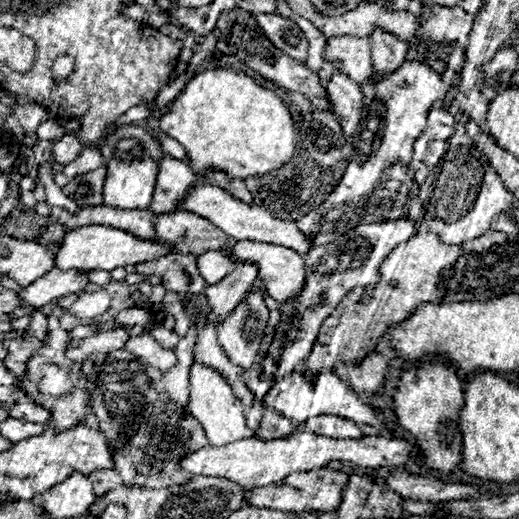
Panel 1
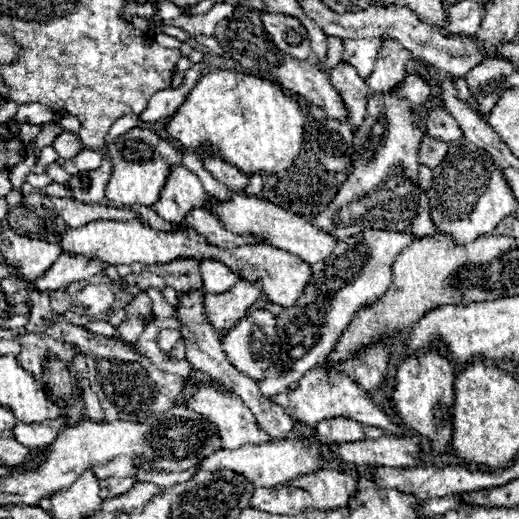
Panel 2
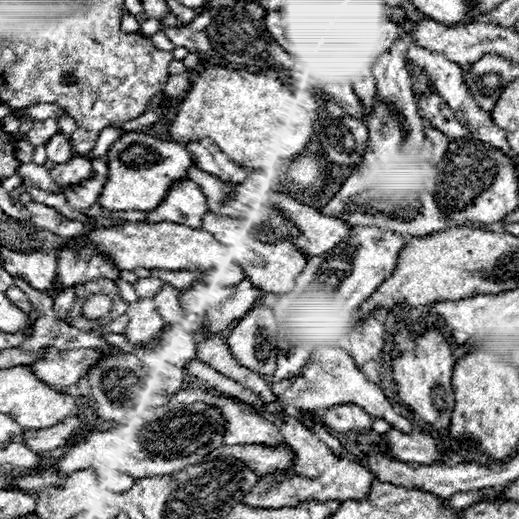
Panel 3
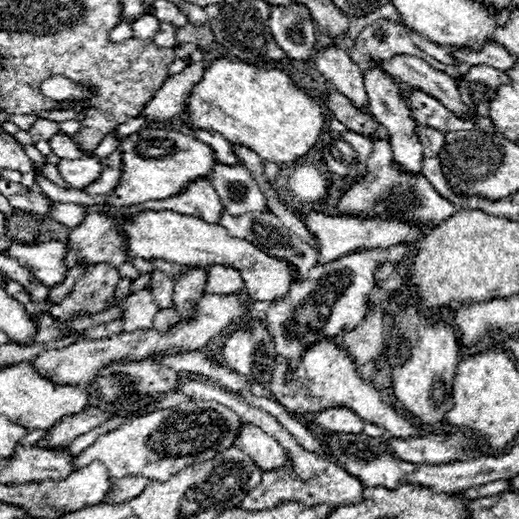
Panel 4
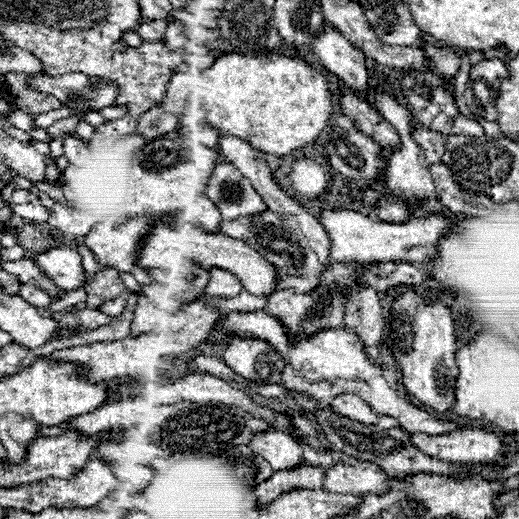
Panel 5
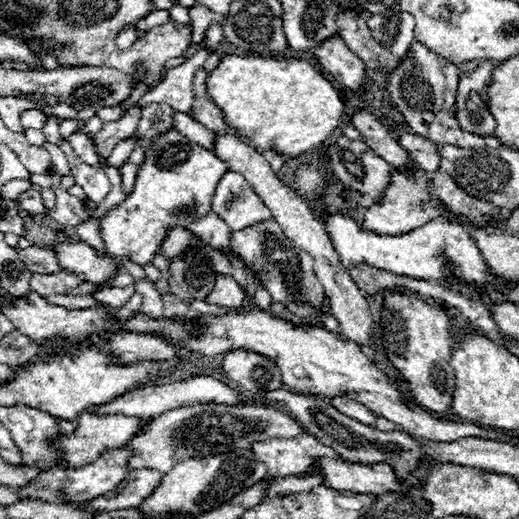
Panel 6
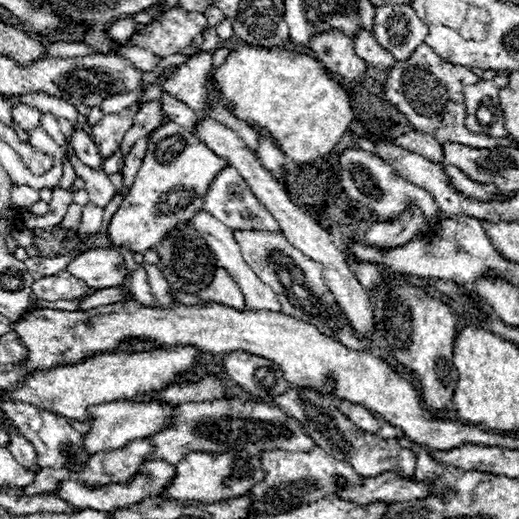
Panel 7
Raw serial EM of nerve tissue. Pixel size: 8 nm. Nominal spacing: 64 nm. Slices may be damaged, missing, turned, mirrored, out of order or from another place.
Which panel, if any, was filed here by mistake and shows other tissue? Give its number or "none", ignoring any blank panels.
none

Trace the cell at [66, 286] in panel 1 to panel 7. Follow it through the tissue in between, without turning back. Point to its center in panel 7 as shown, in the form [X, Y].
[169, 187]

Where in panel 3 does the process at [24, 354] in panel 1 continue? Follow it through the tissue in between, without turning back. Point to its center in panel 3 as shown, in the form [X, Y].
[59, 369]

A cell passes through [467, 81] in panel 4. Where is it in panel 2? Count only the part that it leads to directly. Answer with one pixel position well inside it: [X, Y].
[495, 77]

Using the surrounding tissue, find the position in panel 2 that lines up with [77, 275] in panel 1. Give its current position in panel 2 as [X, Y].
[78, 268]

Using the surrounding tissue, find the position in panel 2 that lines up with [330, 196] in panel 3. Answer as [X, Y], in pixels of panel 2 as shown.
[328, 205]

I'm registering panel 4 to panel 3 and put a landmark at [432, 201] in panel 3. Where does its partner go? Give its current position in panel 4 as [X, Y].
[433, 191]

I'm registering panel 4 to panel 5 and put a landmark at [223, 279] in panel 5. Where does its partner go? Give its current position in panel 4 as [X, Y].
[226, 279]

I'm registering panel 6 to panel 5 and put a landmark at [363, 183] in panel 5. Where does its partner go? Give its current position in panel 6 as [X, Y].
[359, 186]

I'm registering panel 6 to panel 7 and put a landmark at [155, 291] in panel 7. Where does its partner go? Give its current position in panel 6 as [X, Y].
[160, 296]

